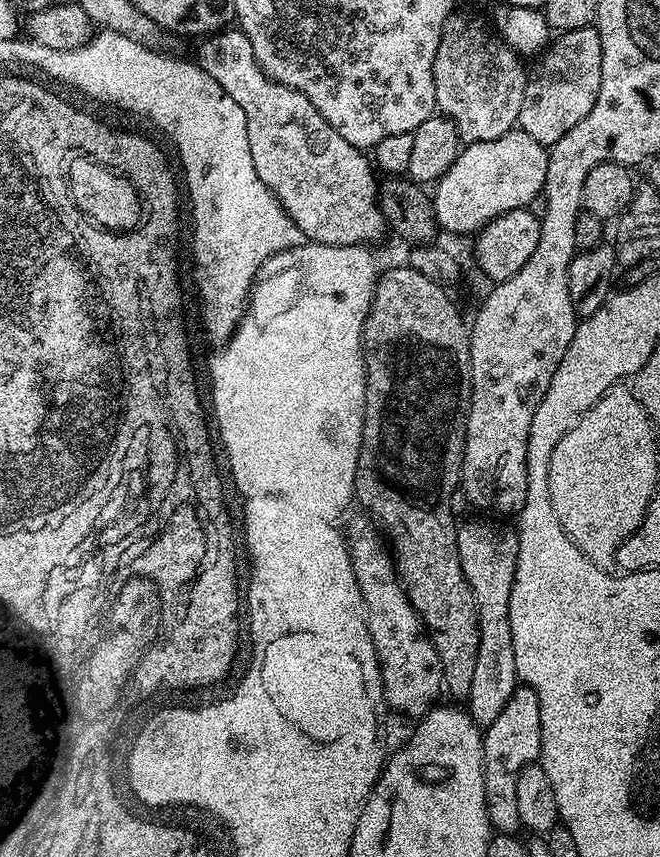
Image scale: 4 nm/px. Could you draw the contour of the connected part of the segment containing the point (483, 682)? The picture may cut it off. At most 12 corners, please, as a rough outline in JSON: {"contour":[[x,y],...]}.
{"contour":[[463,521],[459,561],[478,651],[466,711],[487,730],[519,683],[511,525]]}

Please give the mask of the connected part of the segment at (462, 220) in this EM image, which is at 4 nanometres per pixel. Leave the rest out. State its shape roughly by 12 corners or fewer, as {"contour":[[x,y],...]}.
{"contour":[[519,130],[461,147],[437,225],[479,232],[543,192],[545,145]]}

